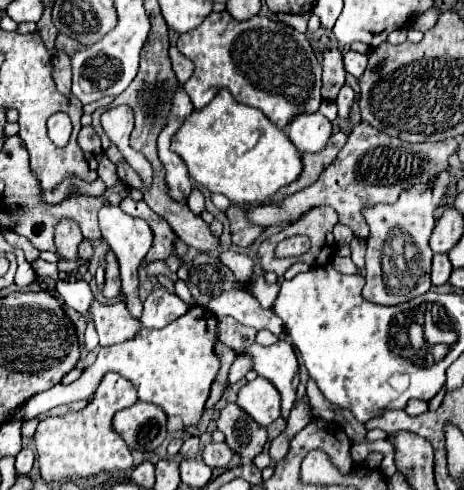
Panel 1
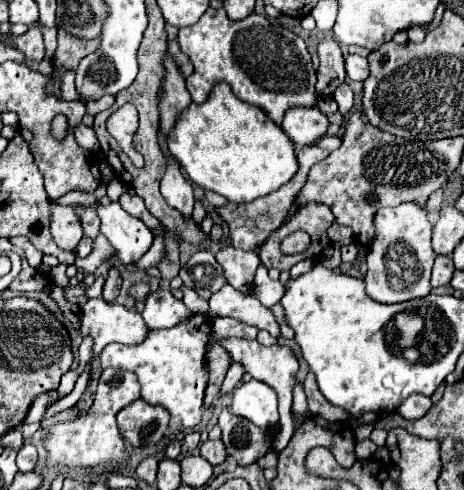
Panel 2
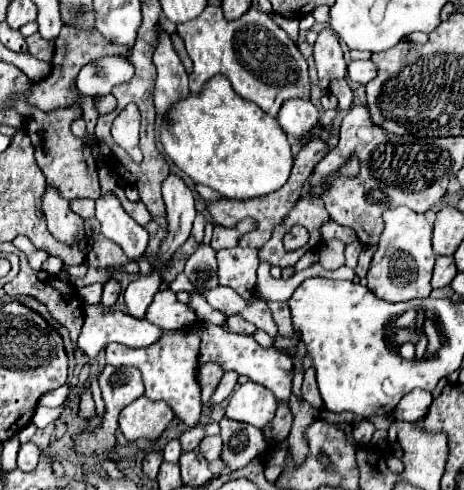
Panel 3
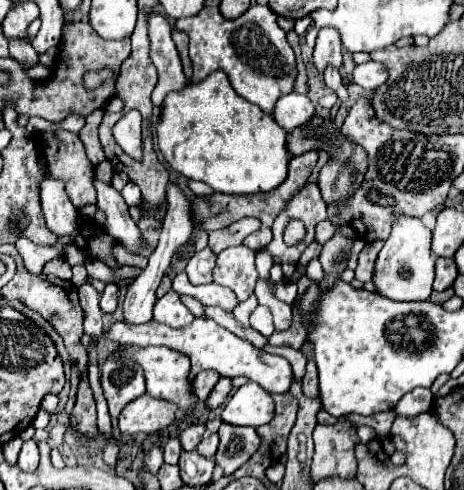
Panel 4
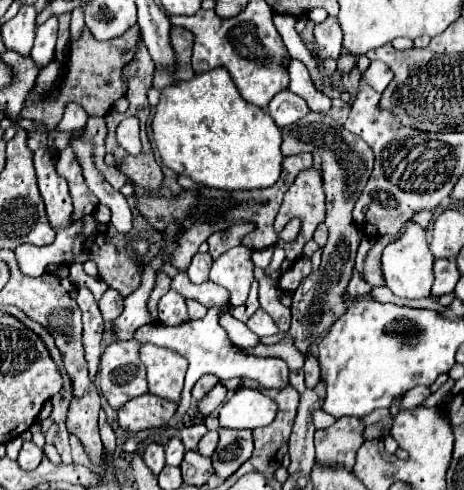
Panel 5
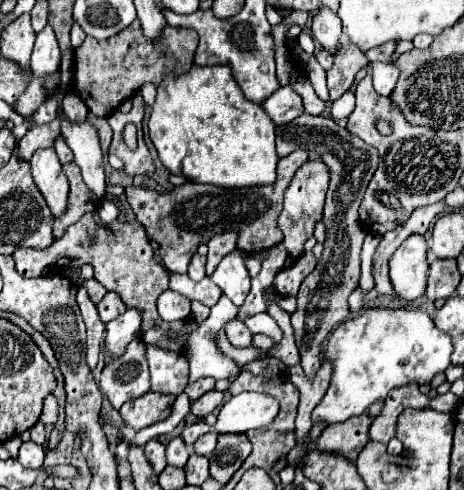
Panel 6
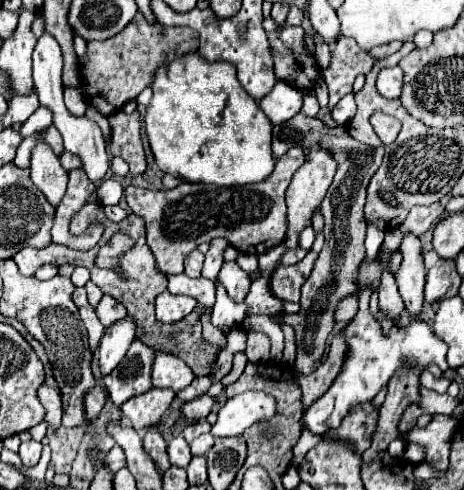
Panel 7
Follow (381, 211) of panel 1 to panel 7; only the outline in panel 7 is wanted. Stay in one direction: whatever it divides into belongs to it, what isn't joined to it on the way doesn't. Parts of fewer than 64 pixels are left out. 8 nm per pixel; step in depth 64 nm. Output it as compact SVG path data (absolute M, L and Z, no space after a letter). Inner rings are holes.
M406 234L400 246L402 262L400 268L394 272L394 280L398 284L400 296L412 316L418 316L424 302L424 282L426 282L426 268L424 268L424 252L420 238Z

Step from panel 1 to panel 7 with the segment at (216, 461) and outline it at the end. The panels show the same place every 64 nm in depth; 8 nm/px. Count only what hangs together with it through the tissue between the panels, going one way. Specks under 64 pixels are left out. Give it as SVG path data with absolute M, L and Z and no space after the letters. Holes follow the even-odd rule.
M204 434L204 436L198 436L198 438L190 444L190 448L192 448L192 454L196 454L196 456L206 456L206 454L210 452L212 444L214 444L214 436L212 436L212 434Z

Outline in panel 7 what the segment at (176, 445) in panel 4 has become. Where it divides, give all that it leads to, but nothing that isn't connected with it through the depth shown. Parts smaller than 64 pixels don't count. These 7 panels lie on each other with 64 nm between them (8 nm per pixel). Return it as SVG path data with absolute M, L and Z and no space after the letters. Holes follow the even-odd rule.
M176 436L176 438L168 444L168 458L170 458L170 464L172 464L172 466L182 466L182 468L188 466L192 454L190 454L188 442L186 442L182 436Z

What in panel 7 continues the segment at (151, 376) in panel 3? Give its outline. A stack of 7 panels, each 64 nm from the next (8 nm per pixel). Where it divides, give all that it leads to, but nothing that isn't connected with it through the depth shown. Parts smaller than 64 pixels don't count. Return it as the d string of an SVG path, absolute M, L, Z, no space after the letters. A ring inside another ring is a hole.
M156 352L154 364L152 364L152 386L154 388L170 388L174 392L180 392L194 380L194 372L190 366L180 360L178 356Z

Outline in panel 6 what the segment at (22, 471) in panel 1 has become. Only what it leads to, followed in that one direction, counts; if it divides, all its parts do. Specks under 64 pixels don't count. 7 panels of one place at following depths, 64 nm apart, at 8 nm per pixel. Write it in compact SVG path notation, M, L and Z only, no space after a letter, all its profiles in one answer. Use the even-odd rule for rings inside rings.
M24 442L20 446L20 454L18 454L18 462L24 464L24 468L40 468L44 464L44 450L42 446L30 442Z

